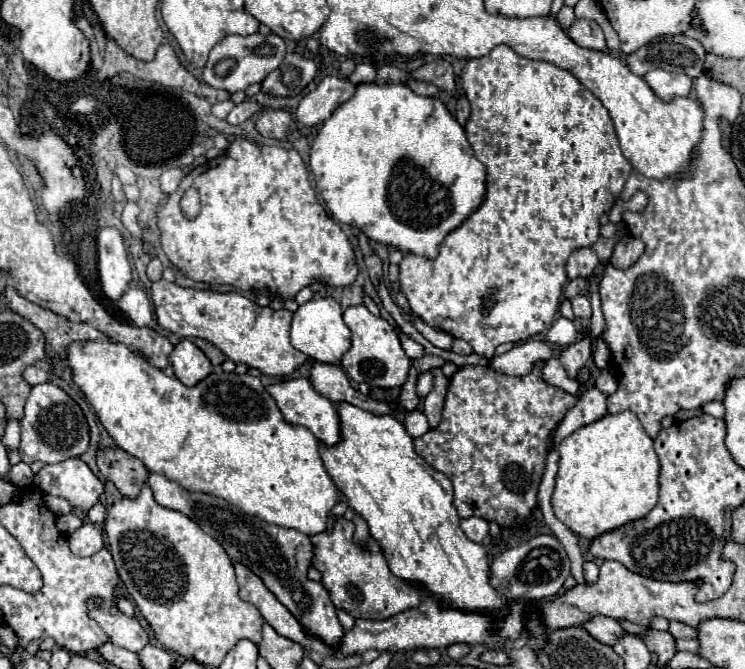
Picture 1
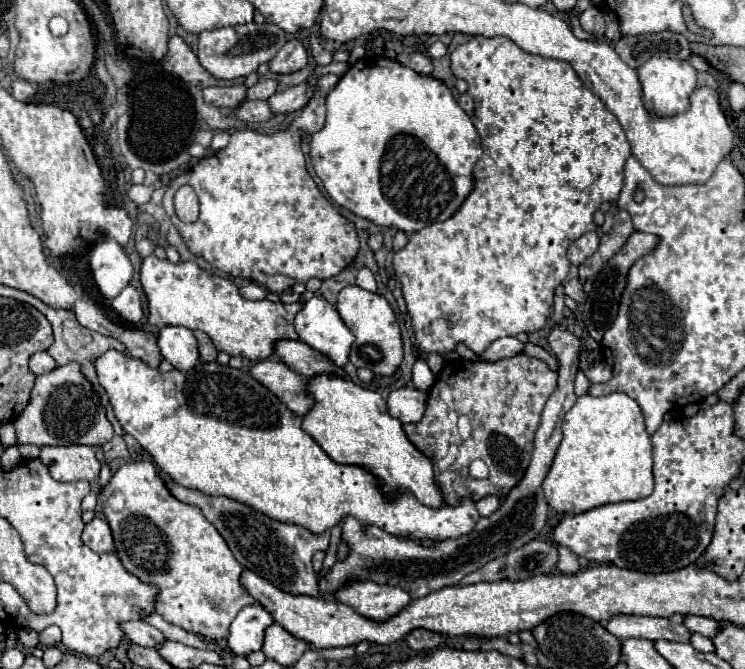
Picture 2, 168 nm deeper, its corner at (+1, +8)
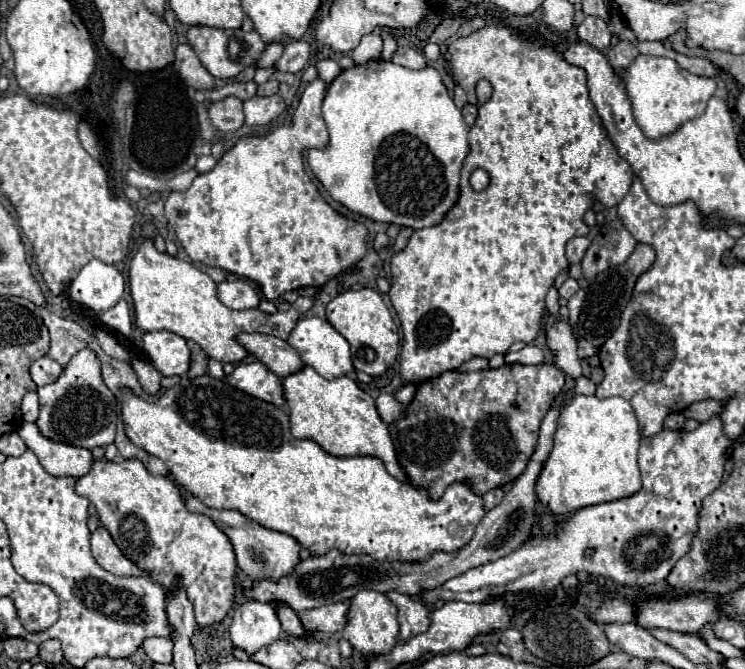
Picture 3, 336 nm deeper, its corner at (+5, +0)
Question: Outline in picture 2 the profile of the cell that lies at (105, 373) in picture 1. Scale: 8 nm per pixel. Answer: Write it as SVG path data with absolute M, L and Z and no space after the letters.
M109 350L97 358L95 368L99 374L99 384L105 388L123 430L137 438L139 444L153 456L155 464L185 488L199 490L209 496L233 498L277 522L305 526L313 534L333 528L347 516L357 518L363 528L377 526L393 536L423 542L459 538L471 532L477 524L479 514L471 498L461 498L455 506L445 504L441 508L429 508L423 506L411 492L399 492L393 498L385 496L379 480L367 468L333 462L323 448L301 430L299 416L281 404L281 400L263 384L241 370L217 362L199 364L197 384L197 370L171 370L169 374L163 374L161 370L117 350Z

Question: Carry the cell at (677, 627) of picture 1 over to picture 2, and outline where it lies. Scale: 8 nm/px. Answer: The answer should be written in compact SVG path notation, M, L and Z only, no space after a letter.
M687 616L683 624L687 626L687 630L701 634L701 636L707 636L707 638L713 638L721 630L721 624L717 620L705 618L705 616Z

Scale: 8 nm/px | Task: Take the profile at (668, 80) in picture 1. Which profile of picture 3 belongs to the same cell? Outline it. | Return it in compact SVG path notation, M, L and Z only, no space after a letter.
M639 54L631 68L627 68L625 88L631 98L635 122L647 138L657 140L675 132L675 128L679 128L683 122L701 116L705 112L707 100L715 92L715 82L679 68L679 64L671 58Z

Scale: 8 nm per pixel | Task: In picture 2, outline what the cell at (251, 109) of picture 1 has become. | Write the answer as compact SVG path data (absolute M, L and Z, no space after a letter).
M259 80L253 88L247 90L247 98L257 98L257 100L267 100L271 94L277 92L277 80Z

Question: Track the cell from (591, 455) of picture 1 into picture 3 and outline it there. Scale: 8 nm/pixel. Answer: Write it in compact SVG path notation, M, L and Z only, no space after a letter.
M575 396L559 416L553 450L537 480L539 502L551 514L565 516L585 506L637 494L641 490L637 464L639 440L637 418L625 398L613 396L599 400L597 396Z

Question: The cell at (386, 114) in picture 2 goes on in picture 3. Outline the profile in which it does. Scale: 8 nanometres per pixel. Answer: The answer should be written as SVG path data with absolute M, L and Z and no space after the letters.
M373 60L343 70L327 90L323 118L329 130L329 144L309 150L307 162L329 196L351 212L373 222L419 230L439 224L459 200L459 172L469 154L469 126L435 68L409 70L387 60Z

